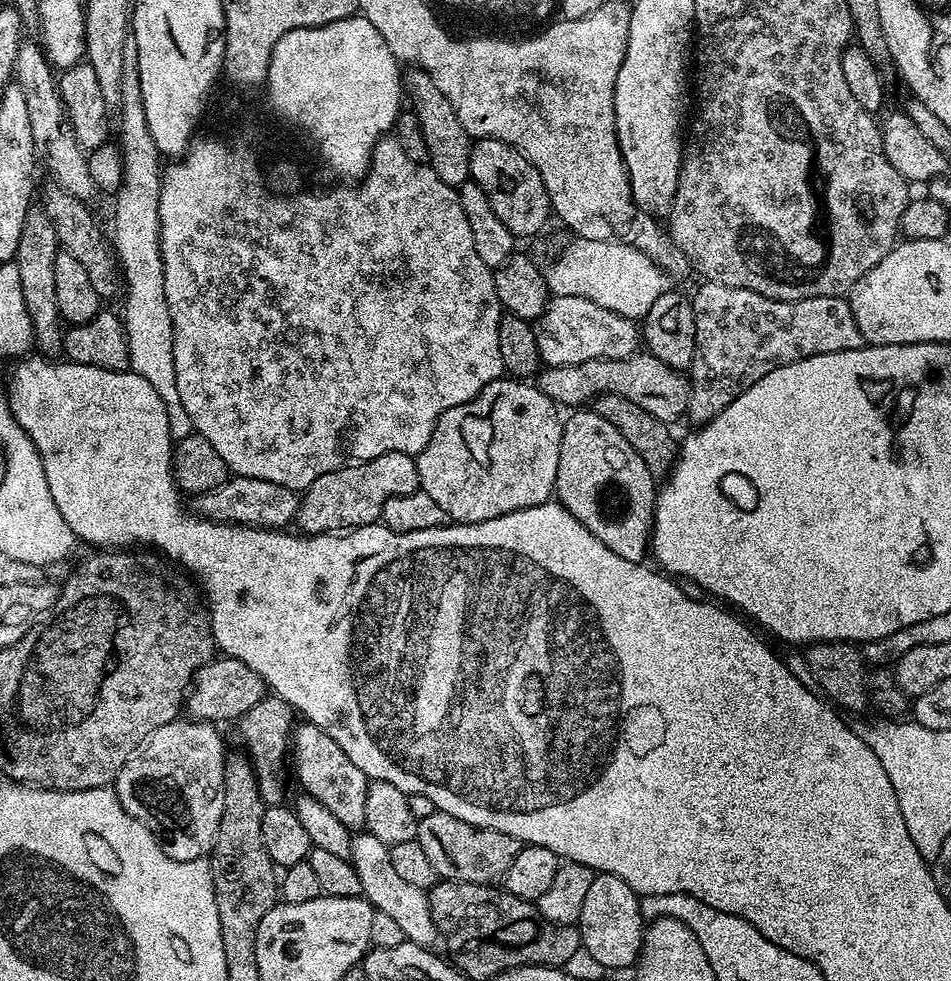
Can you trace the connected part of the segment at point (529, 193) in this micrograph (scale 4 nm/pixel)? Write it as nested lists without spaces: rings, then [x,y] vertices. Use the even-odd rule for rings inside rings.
[[[477,139],[470,154],[470,179],[490,198],[494,214],[514,238],[536,236],[548,224],[548,216],[553,215],[552,203],[546,194],[542,174],[514,146],[501,140]]]

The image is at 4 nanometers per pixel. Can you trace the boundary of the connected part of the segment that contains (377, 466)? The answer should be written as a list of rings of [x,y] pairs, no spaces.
[[[401,452],[382,454],[365,464],[351,464],[342,470],[322,474],[310,487],[303,489],[295,523],[304,534],[336,534],[341,530],[361,528],[380,520],[382,506],[395,496],[421,491],[415,459]]]

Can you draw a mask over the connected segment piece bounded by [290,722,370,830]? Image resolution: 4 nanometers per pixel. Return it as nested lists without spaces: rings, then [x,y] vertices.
[[[299,723],[292,733],[290,741],[290,760],[296,763],[296,776],[307,795],[312,796],[338,822],[342,822],[349,830],[360,830],[365,827],[366,820],[366,796],[369,786],[369,778],[346,758],[346,750],[342,750],[334,738],[330,738],[320,727],[313,724]]]

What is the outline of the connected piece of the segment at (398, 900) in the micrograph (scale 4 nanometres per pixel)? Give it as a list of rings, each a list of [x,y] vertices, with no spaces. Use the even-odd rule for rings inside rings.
[[[369,832],[357,833],[352,837],[350,861],[358,870],[364,898],[375,911],[389,915],[401,927],[409,943],[433,947],[439,941],[439,932],[430,912],[427,891],[399,877],[399,873],[395,872],[395,867],[391,865],[389,845]]]

